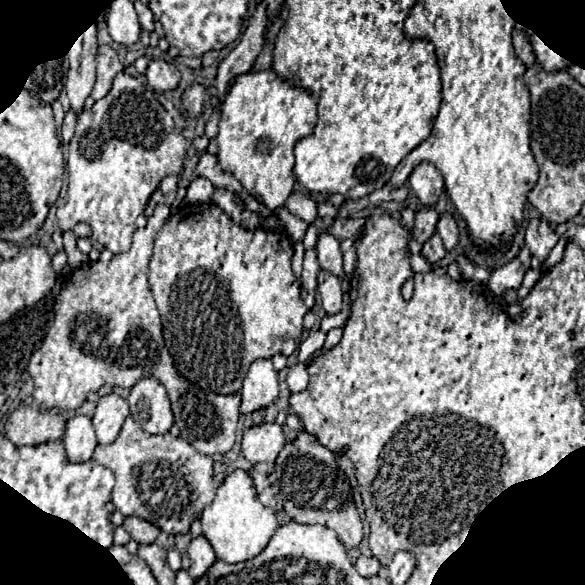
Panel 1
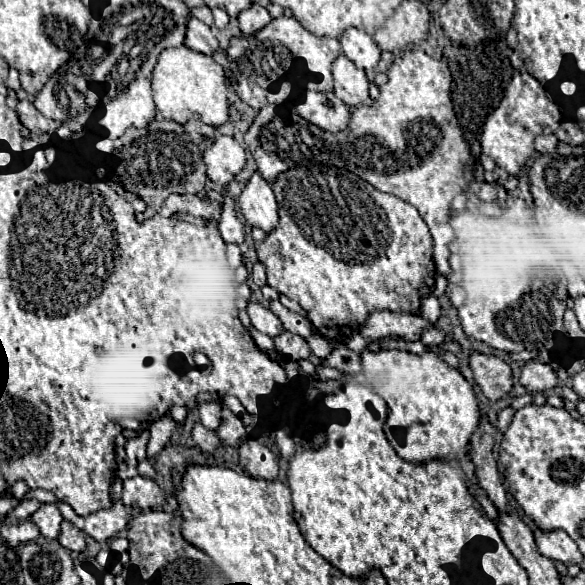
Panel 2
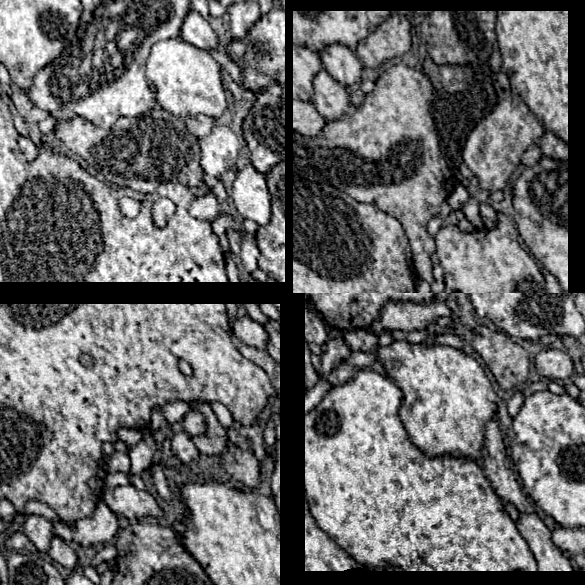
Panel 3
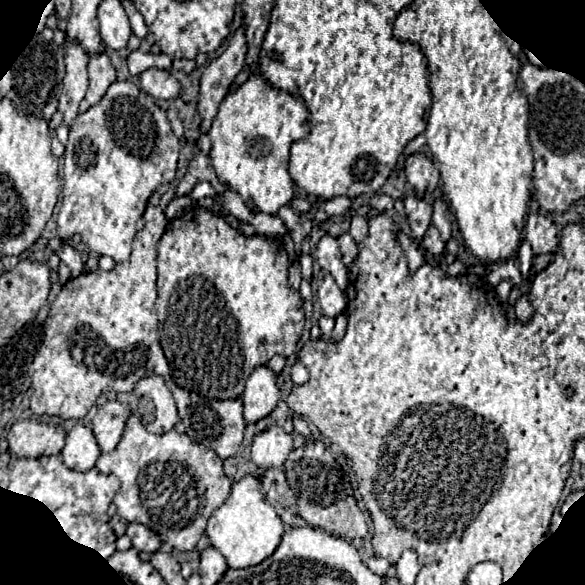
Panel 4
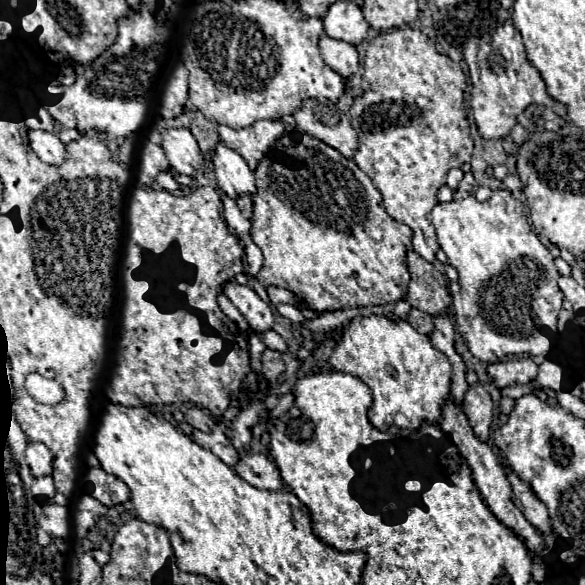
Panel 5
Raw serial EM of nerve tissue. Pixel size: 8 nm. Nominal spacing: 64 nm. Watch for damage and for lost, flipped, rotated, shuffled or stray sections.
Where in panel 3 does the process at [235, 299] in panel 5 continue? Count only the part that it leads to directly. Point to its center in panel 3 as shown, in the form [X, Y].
[251, 333]

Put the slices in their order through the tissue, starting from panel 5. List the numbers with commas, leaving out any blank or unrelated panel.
5, 4, 1, 2, 3

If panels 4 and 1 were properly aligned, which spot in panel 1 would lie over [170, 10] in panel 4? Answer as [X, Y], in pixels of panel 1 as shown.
[179, 6]

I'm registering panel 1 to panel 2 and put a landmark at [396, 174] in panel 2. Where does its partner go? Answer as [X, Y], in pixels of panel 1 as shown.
[137, 316]

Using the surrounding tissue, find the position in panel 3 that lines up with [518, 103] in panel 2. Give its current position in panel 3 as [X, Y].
[500, 114]

